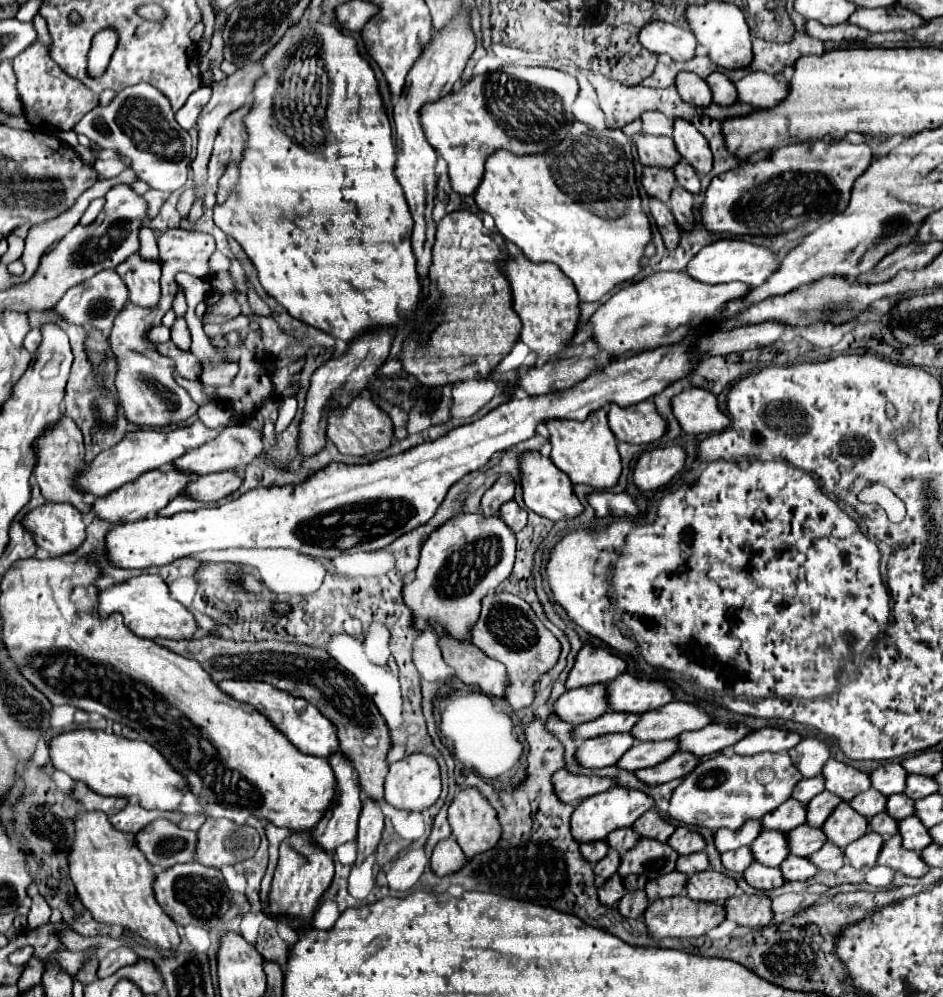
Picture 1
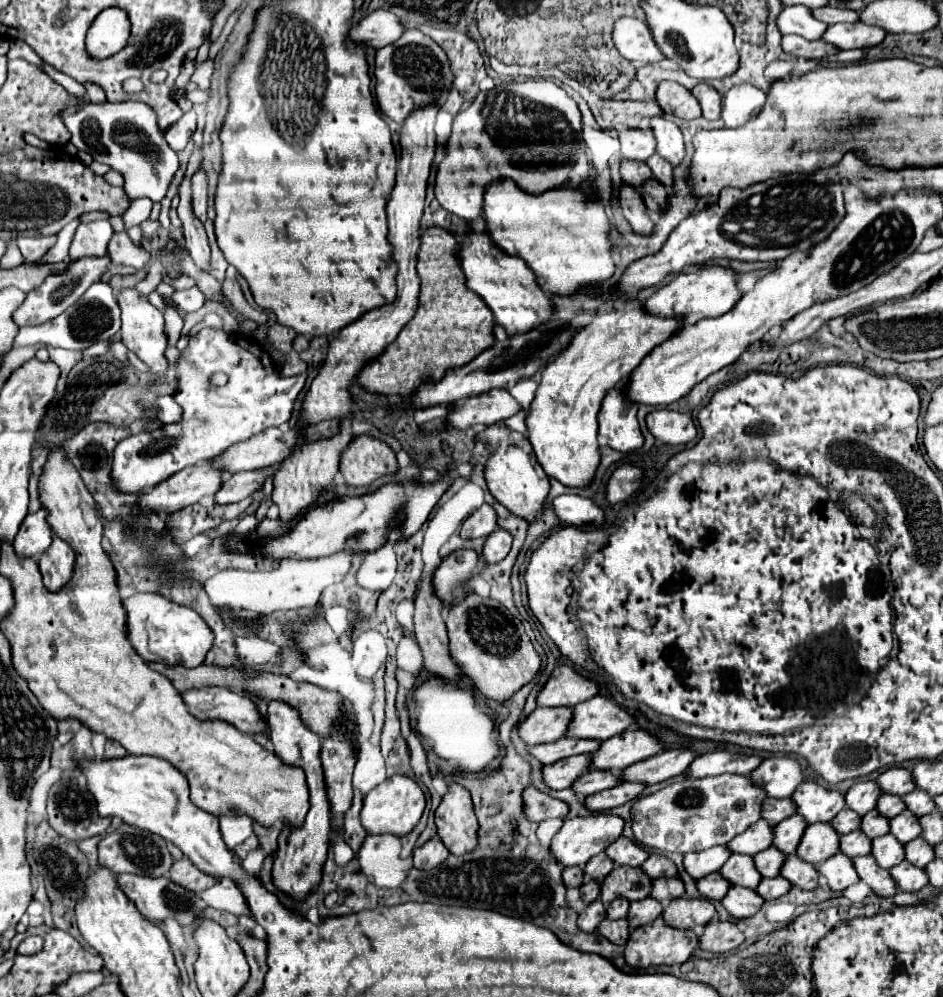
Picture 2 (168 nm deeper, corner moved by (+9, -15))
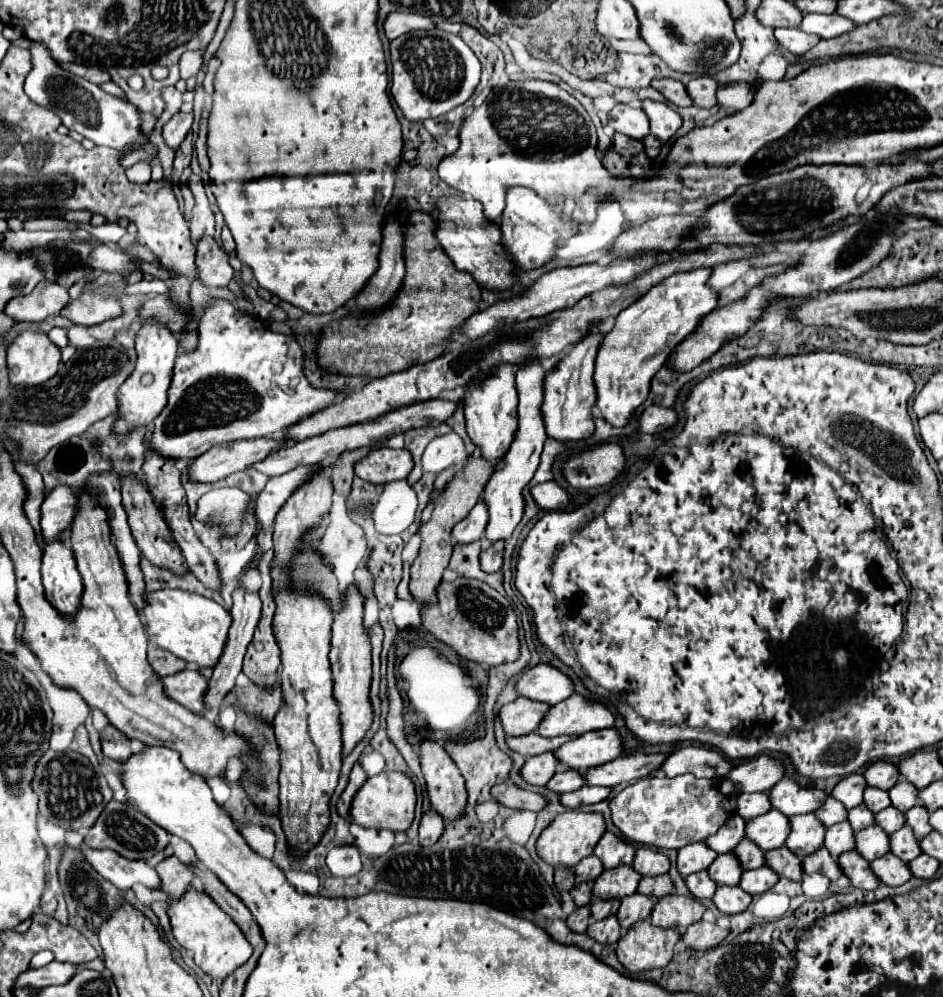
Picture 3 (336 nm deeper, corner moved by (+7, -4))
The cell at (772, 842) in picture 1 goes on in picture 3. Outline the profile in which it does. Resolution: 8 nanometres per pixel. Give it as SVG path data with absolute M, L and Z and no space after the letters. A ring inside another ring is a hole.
M723 853L723 855L717 855L717 859L711 863L709 875L719 885L723 885L723 883L725 885L739 885L741 875L743 875L743 867L739 865L739 859L735 853Z

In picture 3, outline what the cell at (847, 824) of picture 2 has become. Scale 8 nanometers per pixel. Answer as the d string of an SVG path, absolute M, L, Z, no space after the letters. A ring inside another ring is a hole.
M827 797L825 805L823 805L819 811L815 811L815 815L817 815L817 819L819 819L825 827L831 827L831 825L835 825L835 823L847 821L847 809L845 809L837 799L833 799L833 797Z

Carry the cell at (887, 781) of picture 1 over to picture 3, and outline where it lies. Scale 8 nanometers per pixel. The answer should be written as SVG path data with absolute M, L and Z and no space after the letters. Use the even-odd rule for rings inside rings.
M853 773L851 777L843 777L837 787L833 789L833 797L839 799L847 809L853 809L863 803L863 791L867 787L867 781L861 773Z

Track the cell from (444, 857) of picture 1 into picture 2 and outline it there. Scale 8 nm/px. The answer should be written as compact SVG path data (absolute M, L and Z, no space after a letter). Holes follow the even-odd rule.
M431 838L423 846L413 850L413 866L419 870L431 870L449 856L449 850L439 838Z

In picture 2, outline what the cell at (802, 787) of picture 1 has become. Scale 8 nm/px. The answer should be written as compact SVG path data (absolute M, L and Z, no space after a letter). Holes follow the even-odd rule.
M765 798L761 804L761 818L767 820L769 824L777 824L793 814L795 814L795 808L793 808L793 802L789 798L783 798L783 800Z

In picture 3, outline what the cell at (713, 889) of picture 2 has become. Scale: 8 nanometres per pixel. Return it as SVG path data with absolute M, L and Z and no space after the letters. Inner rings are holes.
M707 871L691 873L691 875L685 879L685 883L687 883L689 891L693 893L693 897L699 899L699 901L701 901L701 899L711 899L711 897L715 895L717 887L719 887L715 881L711 881L711 877L709 877Z

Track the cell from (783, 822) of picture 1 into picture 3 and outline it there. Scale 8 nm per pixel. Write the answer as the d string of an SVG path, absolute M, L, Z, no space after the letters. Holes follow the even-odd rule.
M741 815L729 817L727 823L719 829L719 833L707 837L705 843L711 845L711 849L715 849L717 853L729 853L739 845L739 841L745 839L745 825L747 819L743 819Z

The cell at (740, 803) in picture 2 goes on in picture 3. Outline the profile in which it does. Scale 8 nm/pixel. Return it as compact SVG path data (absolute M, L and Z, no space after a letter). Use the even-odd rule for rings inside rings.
M653 775L647 779L641 779L637 783L631 783L625 787L611 803L613 823L619 827L619 831L629 839L643 843L647 847L659 847L659 849L681 849L683 845L705 841L707 837L715 835L719 831L719 825L723 825L731 815L737 811L737 797L739 791L735 789L735 783L729 777L713 777L713 779L699 779L695 775L679 775L679 777L663 777Z

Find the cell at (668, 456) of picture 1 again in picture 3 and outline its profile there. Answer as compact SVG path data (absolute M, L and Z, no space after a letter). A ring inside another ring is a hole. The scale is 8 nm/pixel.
M615 443L597 445L591 451L579 453L563 467L567 481L577 489L595 489L609 485L625 471L623 449Z

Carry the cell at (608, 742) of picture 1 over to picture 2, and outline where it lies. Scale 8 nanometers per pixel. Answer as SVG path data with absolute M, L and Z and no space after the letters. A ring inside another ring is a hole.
M579 754L579 756L569 756L565 760L543 766L541 776L551 790L563 790L563 788L569 788L577 780L577 776L583 774L585 770L589 770L589 756Z

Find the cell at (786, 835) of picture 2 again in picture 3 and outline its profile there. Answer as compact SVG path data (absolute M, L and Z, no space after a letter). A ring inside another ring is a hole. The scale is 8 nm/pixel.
M771 809L763 817L747 821L747 839L755 841L765 851L783 847L789 833L791 833L791 823L777 809Z

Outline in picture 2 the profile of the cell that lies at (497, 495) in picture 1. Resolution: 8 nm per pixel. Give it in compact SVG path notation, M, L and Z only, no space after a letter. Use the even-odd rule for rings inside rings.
M483 504L479 510L475 510L461 526L461 532L459 536L463 540L475 540L475 538L483 538L483 536L489 536L495 528L495 522L497 520L497 514L495 510L489 506L489 504Z

